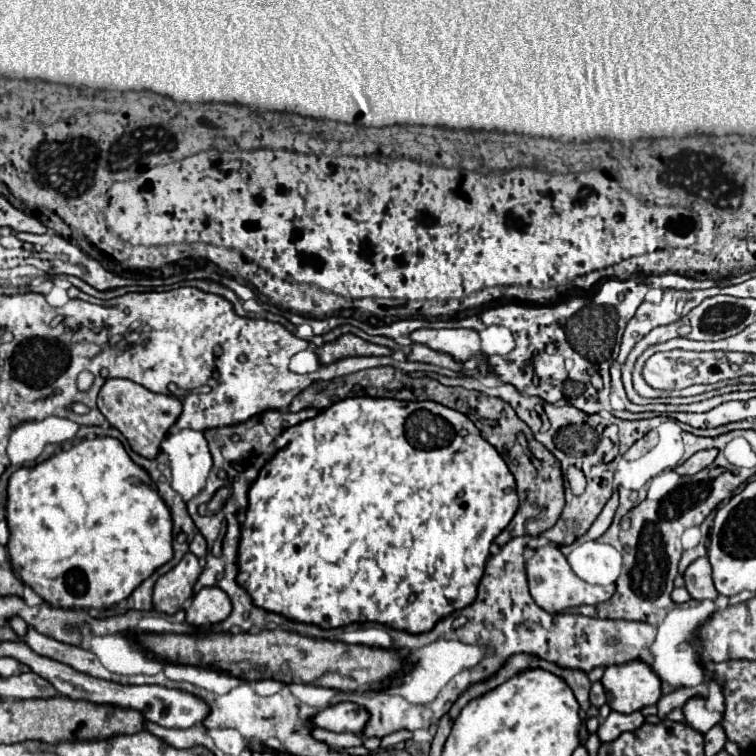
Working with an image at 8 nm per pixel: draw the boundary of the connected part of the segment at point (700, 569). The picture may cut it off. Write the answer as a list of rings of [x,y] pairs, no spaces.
[[[698,557],[694,563],[690,563],[690,567],[684,573],[684,581],[690,597],[696,601],[702,599],[714,601],[718,597],[718,591],[712,583],[712,567],[708,557]]]

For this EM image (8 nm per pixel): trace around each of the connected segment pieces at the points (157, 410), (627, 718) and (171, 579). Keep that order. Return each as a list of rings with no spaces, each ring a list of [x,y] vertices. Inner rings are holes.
[[[106,379],[98,393],[98,409],[108,419],[108,423],[128,439],[134,453],[154,459],[170,425],[180,417],[182,403],[174,395],[152,393],[130,379]]]
[[[610,711],[606,721],[598,727],[598,737],[602,743],[614,741],[618,735],[622,735],[626,731],[636,731],[642,723],[644,723],[644,717],[640,711],[634,711],[628,715],[618,713],[618,711]]]
[[[186,553],[174,569],[164,573],[156,581],[154,607],[162,613],[168,613],[168,615],[182,609],[184,601],[192,595],[194,583],[200,573],[202,573],[202,567],[198,563],[198,557],[194,553]]]

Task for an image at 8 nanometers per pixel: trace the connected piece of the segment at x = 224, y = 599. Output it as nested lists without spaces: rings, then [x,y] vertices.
[[[204,587],[194,597],[190,607],[186,609],[186,621],[190,625],[204,623],[220,623],[232,611],[232,603],[228,595],[220,587]]]

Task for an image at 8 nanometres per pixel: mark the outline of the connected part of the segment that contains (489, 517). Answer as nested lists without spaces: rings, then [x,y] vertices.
[[[354,397],[342,399],[332,407],[320,411],[316,417],[288,427],[278,439],[278,453],[262,467],[248,499],[246,521],[242,525],[238,549],[238,577],[236,581],[250,593],[256,607],[270,613],[284,615],[292,621],[312,623],[322,629],[344,627],[350,623],[380,623],[406,633],[430,631],[440,619],[468,607],[476,599],[478,583],[484,575],[488,549],[500,531],[510,523],[518,509],[518,495],[514,475],[500,453],[482,439],[476,425],[460,411],[454,411],[436,401],[398,401],[398,399],[370,399]]]

